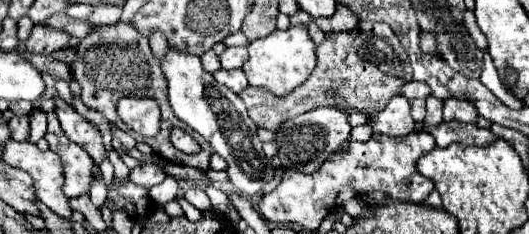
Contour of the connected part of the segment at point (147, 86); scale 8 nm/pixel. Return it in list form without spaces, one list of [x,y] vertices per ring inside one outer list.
[[[127,23],[101,25],[93,33],[83,37],[81,43],[77,45],[77,61],[71,63],[71,73],[73,73],[73,79],[81,85],[81,101],[87,107],[103,113],[109,121],[113,121],[119,127],[121,127],[121,121],[115,111],[117,99],[127,97],[131,93],[133,95],[149,93],[149,95],[157,97],[161,115],[163,115],[163,123],[165,123],[165,149],[153,149],[153,151],[171,163],[181,163],[181,165],[197,167],[197,169],[209,169],[209,157],[213,155],[213,149],[209,149],[209,145],[201,145],[199,153],[187,155],[187,153],[175,149],[173,143],[169,141],[169,127],[171,129],[181,127],[181,121],[177,121],[177,117],[173,117],[173,109],[171,109],[167,93],[165,93],[165,75],[161,71],[161,61],[153,55],[151,47],[149,47],[149,39],[141,37],[141,33],[137,33],[137,29],[133,29],[133,25],[127,25]]]

